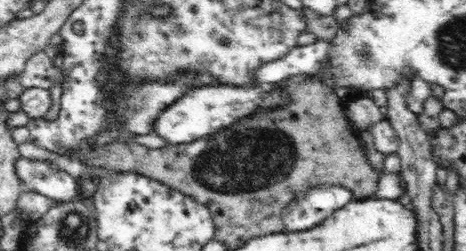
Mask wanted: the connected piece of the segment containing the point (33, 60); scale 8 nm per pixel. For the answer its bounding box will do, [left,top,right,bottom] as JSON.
[20,51,65,89]

